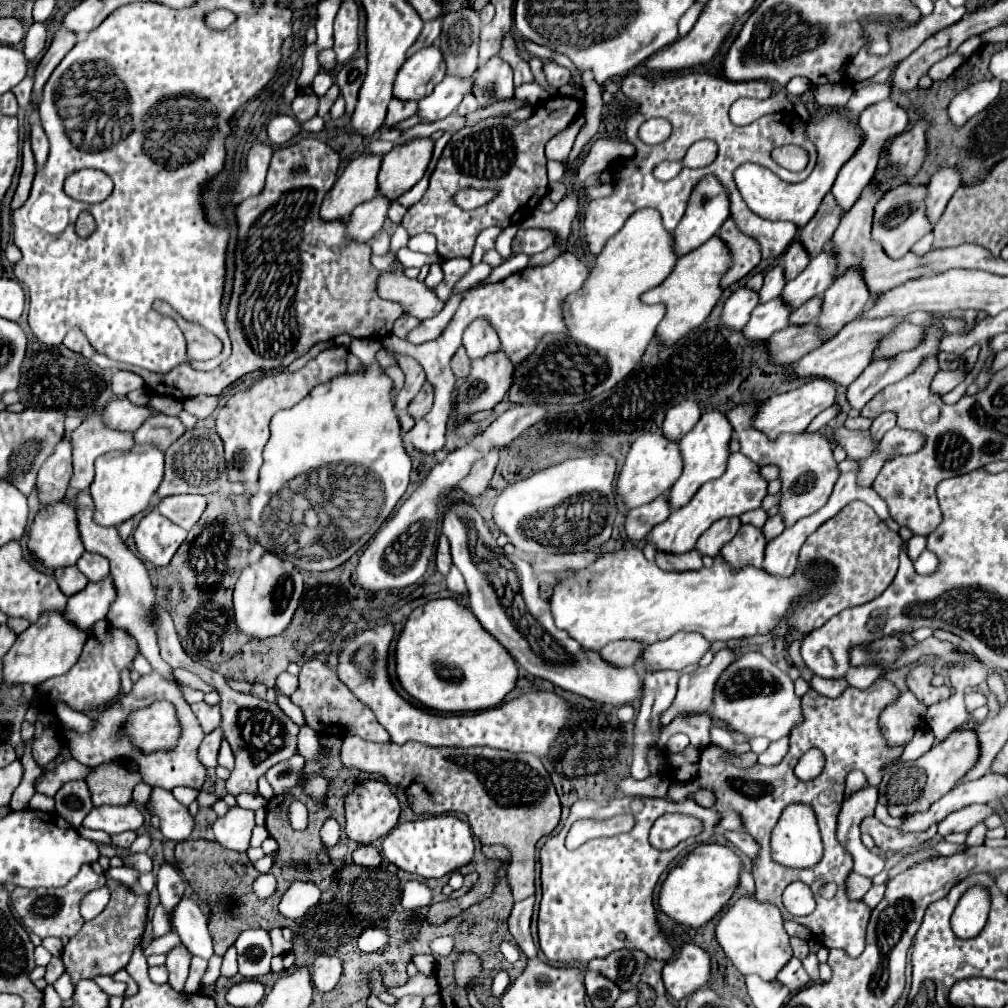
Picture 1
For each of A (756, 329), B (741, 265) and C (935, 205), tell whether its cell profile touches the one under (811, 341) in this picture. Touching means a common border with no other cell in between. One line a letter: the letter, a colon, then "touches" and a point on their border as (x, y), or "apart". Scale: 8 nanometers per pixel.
A: touches (777, 331)
B: apart
C: apart

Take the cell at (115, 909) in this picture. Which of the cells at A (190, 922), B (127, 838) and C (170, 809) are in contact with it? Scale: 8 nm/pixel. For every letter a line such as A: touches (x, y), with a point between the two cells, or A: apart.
A: apart
B: apart
C: apart

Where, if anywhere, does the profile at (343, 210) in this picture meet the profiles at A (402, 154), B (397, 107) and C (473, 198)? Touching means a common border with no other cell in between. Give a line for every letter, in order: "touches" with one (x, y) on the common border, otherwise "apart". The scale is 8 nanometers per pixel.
A: touches (378, 173)
B: apart
C: apart

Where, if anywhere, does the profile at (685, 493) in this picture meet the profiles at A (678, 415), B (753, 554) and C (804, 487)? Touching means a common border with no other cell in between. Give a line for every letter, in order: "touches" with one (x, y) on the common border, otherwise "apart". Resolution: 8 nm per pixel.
A: touches (693, 426)
B: apart
C: touches (731, 425)

